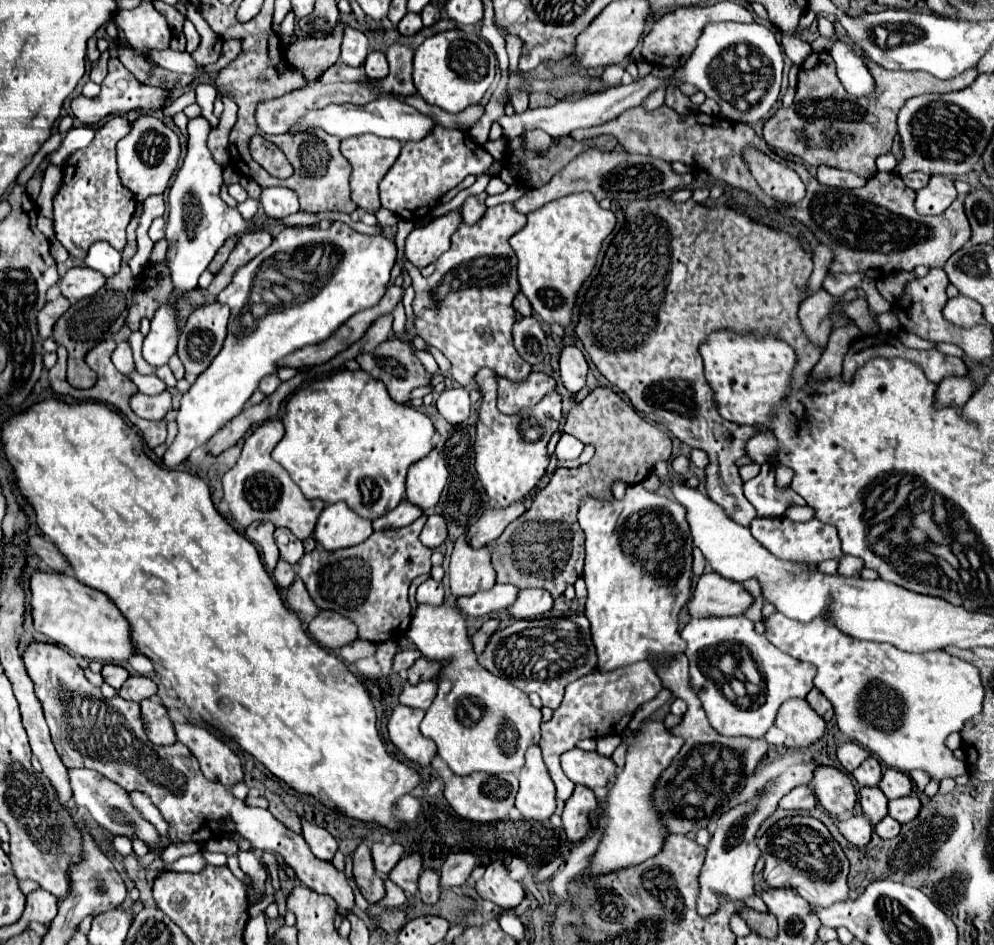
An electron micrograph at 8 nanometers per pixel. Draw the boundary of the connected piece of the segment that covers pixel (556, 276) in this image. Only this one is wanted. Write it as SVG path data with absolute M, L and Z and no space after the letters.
M572 193L562 199L556 199L532 213L528 213L528 223L524 229L510 237L510 247L518 257L518 283L522 293L528 297L536 315L540 315L546 323L560 323L566 327L572 319L572 307L576 303L576 295L582 283L594 269L598 251L602 241L612 233L616 225L616 217L610 209L602 209L592 193Z

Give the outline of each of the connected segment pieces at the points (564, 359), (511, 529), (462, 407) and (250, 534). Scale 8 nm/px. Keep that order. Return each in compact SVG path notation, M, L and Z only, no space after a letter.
M566 347L560 357L560 377L564 387L576 395L586 387L586 375L588 375L588 363L580 349Z
M598 387L584 401L576 403L566 415L564 431L586 445L594 445L594 456L578 469L556 469L550 483L534 495L530 509L512 521L496 539L492 553L496 583L510 583L518 589L546 589L554 599L582 577L584 531L576 519L578 503L588 493L598 499L612 499L612 481L622 479L628 485L636 485L652 473L656 461L668 461L672 453L670 435L648 423L608 387Z
M464 387L444 389L436 401L436 407L448 423L464 423L470 417L470 393Z
M268 521L264 523L258 523L258 525L250 525L246 529L246 537L258 545L262 557L264 557L264 565L268 571L272 571L276 567L276 561L278 561L278 547L274 543L274 525L270 525Z

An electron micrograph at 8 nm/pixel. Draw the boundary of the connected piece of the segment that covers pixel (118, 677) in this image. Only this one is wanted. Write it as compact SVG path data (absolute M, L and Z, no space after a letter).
M106 663L104 665L104 669L102 669L102 677L104 677L104 681L108 683L108 685L112 685L116 691L124 685L124 681L128 679L128 671L124 669L124 667L120 667L120 665L110 665L110 663Z

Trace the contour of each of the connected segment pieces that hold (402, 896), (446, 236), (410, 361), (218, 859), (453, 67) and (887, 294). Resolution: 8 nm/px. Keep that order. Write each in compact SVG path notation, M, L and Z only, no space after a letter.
M384 879L384 885L386 885L386 897L380 901L380 905L400 907L407 900L406 893L398 885L392 885L390 879Z
M456 209L444 217L430 221L426 227L414 229L406 237L406 249L404 249L406 259L418 269L434 263L444 251L448 251L450 237L460 223L462 223L460 209Z
M386 339L386 341L380 343L374 351L370 351L370 353L360 353L360 355L356 357L356 361L358 361L358 365L360 365L366 373L370 373L372 377L376 377L376 379L380 379L380 381L386 383L386 387L388 387L388 391L390 391L390 395L392 395L392 399L394 399L396 403L408 403L412 389L424 387L424 385L428 385L430 379L432 379L432 375L424 369L424 365L420 363L420 359L416 357L414 349L412 349L410 345L398 341L398 339Z
M198 843L201 849L201 852L206 859L207 863L212 864L214 866L222 866L227 863L227 857L221 853L208 853L205 851L204 846L205 843Z
M460 29L428 37L414 53L414 85L428 105L460 113L482 101L496 75L496 55L486 39Z
M900 271L900 273L892 273L892 275L884 277L884 279L880 279L876 287L878 287L880 295L882 295L886 301L892 303L892 297L894 297L894 299L900 299L902 293L904 293L904 289L906 289L906 285L908 285L908 281L914 281L914 279L916 279L914 273L904 273L904 271Z

